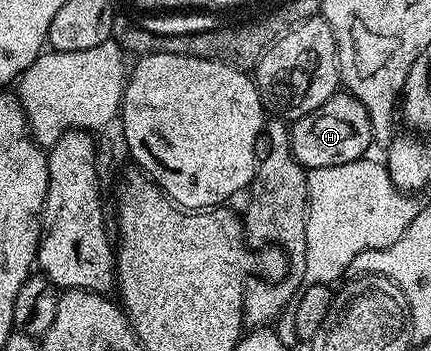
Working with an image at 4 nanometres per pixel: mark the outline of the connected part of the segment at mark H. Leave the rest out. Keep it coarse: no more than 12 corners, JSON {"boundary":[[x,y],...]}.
{"boundary":[[338,91],[291,124],[305,170],[359,161],[374,142],[360,100]]}

